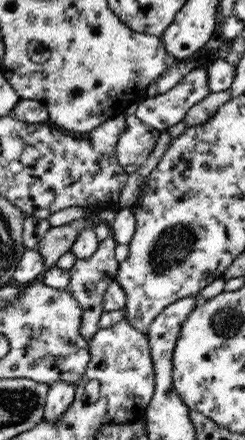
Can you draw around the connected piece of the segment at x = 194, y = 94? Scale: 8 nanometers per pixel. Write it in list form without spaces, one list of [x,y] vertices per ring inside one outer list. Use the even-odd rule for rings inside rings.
[[[197,68],[187,73],[173,89],[139,100],[135,116],[158,131],[168,131],[169,128],[181,122],[193,106],[201,102],[210,93],[209,72]]]

